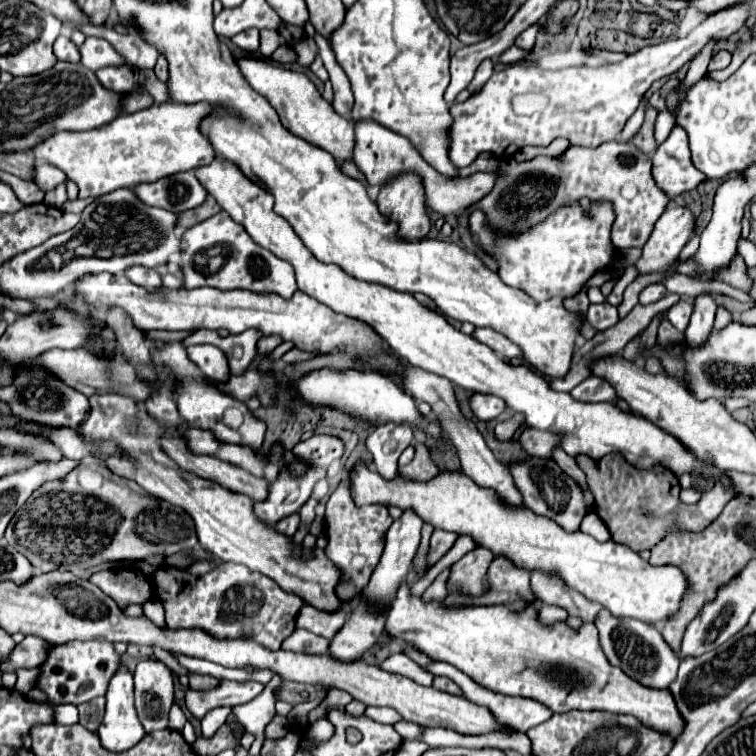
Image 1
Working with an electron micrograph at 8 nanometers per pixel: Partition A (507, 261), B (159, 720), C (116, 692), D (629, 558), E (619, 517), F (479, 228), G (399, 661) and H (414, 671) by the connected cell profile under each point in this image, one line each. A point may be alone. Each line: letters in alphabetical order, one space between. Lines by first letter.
A F
B
C
D
E
G H

